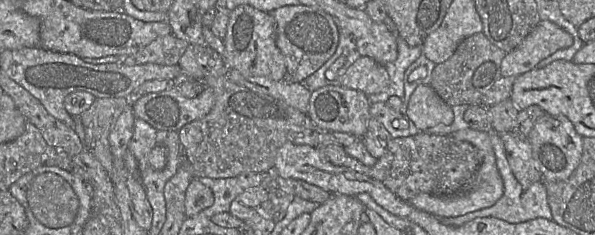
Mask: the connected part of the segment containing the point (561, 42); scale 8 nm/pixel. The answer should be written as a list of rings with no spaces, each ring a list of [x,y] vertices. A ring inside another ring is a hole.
[[[540,21],[501,62],[501,76],[519,76],[560,49],[573,44],[572,36],[551,21]]]

